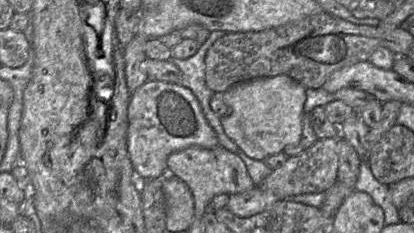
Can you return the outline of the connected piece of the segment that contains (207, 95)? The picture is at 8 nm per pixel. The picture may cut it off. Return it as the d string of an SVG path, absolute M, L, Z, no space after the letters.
M211 31L209 38L200 46L198 51L187 59L172 57L170 60L181 70L180 85L189 88L198 99L202 112L209 125L215 131L219 146L235 153L239 153L237 145L227 137L218 117L210 108L210 100L214 92L205 82L205 56L211 45L223 31Z

